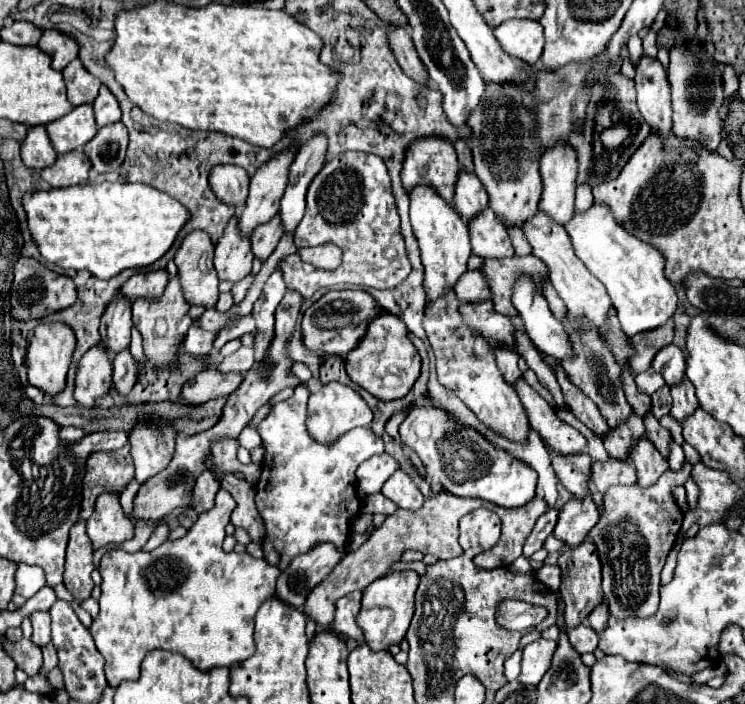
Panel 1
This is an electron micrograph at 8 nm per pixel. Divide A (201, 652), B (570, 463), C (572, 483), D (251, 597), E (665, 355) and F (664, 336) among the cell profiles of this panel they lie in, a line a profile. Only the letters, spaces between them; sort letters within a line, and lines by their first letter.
A D
B C
E
F

